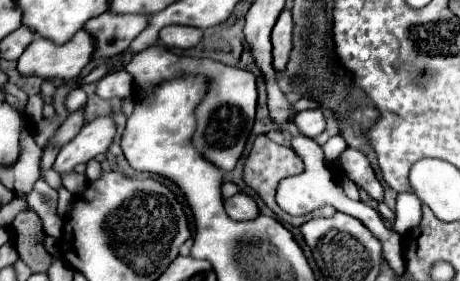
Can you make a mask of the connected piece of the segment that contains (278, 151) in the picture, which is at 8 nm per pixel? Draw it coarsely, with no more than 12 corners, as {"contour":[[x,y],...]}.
{"contour":[[257,135],[243,163],[243,183],[293,227],[331,217],[321,207],[293,217],[275,203],[277,183],[303,171],[291,148]]}

